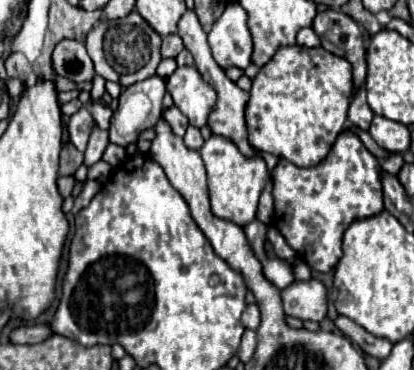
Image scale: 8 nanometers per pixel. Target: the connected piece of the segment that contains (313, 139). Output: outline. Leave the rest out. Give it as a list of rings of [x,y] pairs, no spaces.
[[[299,44],[281,46],[275,52],[275,56],[253,78],[253,86],[249,92],[251,98],[245,108],[251,146],[261,152],[269,152],[277,158],[285,158],[301,168],[317,166],[321,160],[325,160],[339,132],[345,126],[347,108],[351,102],[351,90],[353,90],[351,64],[345,58],[331,54],[321,46],[317,48],[307,48]]]

